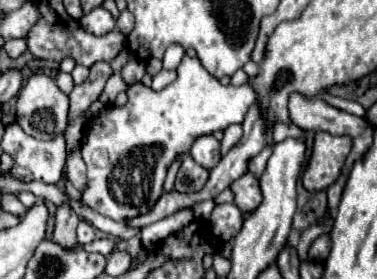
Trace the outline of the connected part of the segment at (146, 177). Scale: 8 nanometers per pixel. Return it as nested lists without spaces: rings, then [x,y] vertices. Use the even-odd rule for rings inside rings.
[[[184,57],[182,63],[178,65],[178,79],[176,79],[174,83],[170,83],[168,87],[164,87],[160,93],[158,93],[158,91],[152,91],[150,87],[144,87],[142,83],[130,85],[130,89],[128,89],[128,103],[126,103],[124,107],[112,107],[112,105],[106,107],[104,111],[100,111],[100,115],[96,115],[96,117],[92,119],[92,125],[88,127],[86,141],[84,141],[82,149],[80,149],[82,159],[84,159],[86,167],[88,167],[88,189],[82,193],[84,203],[86,203],[88,207],[92,207],[94,211],[98,211],[100,215],[110,217],[110,219],[116,219],[116,221],[120,221],[120,219],[134,219],[134,217],[138,217],[138,215],[148,213],[148,211],[156,205],[156,201],[160,199],[160,195],[162,195],[162,185],[164,185],[166,171],[168,171],[170,163],[172,163],[178,155],[188,153],[190,147],[192,147],[192,143],[194,143],[198,137],[202,137],[202,135],[212,135],[214,131],[224,131],[224,129],[226,129],[228,125],[232,125],[232,123],[242,123],[246,111],[248,111],[250,105],[254,105],[254,103],[256,103],[256,93],[254,93],[254,89],[252,89],[248,83],[246,83],[246,85],[240,85],[240,87],[234,87],[234,85],[220,85],[220,81],[218,81],[216,77],[212,77],[212,75],[200,65],[200,61],[198,61],[196,57]]]

